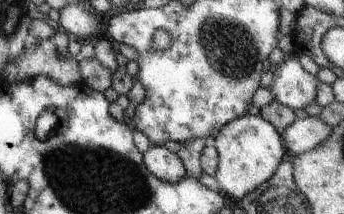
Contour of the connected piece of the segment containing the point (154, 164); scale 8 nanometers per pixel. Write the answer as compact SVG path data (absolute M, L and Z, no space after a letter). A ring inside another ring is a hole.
M164 146L150 147L143 154L143 163L153 177L170 184L181 181L187 175L177 154L168 151Z

